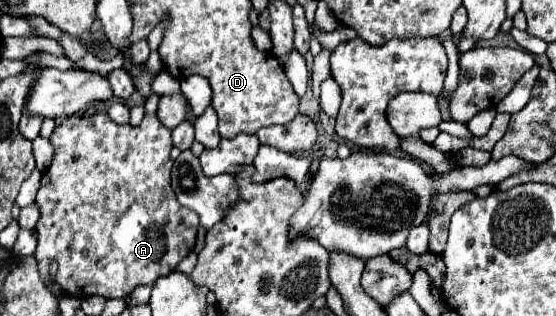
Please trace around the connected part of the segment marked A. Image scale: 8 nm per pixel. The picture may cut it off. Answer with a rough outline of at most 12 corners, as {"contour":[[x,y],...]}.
{"contour":[[65,117],[35,259],[69,297],[175,271],[199,215],[171,129]]}

